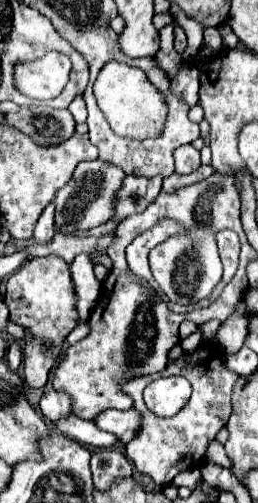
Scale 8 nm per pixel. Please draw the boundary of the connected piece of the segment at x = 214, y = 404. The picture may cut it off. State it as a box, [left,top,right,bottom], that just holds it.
[122,343,236,485]

